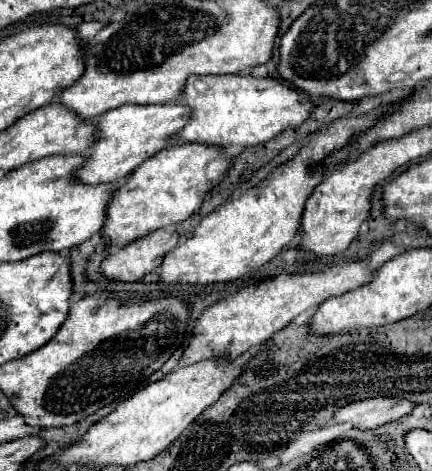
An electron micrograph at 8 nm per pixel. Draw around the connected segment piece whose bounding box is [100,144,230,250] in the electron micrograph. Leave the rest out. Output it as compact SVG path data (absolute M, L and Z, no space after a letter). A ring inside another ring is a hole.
M174 144L142 162L114 190L106 206L106 222L100 230L106 248L122 248L156 228L174 228L178 222L198 212L208 190L220 182L230 166L230 158L220 148L204 144Z

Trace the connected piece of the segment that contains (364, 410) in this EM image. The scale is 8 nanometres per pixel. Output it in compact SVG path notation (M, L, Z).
M368 398L364 402L352 402L352 406L342 406L336 410L336 422L350 422L354 428L372 430L392 420L400 420L410 414L412 404L404 398Z

